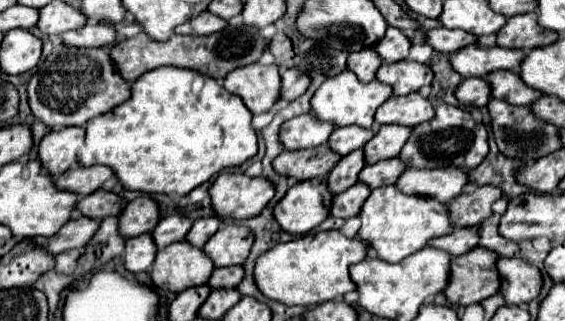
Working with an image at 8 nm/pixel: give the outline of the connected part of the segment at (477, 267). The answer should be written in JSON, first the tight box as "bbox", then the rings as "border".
{"bbox":[446,248,500,304],"border":[[[474,248],[452,260],[452,276],[446,286],[446,298],[452,304],[476,304],[500,292],[500,274],[496,270],[498,254],[486,248]]]}

